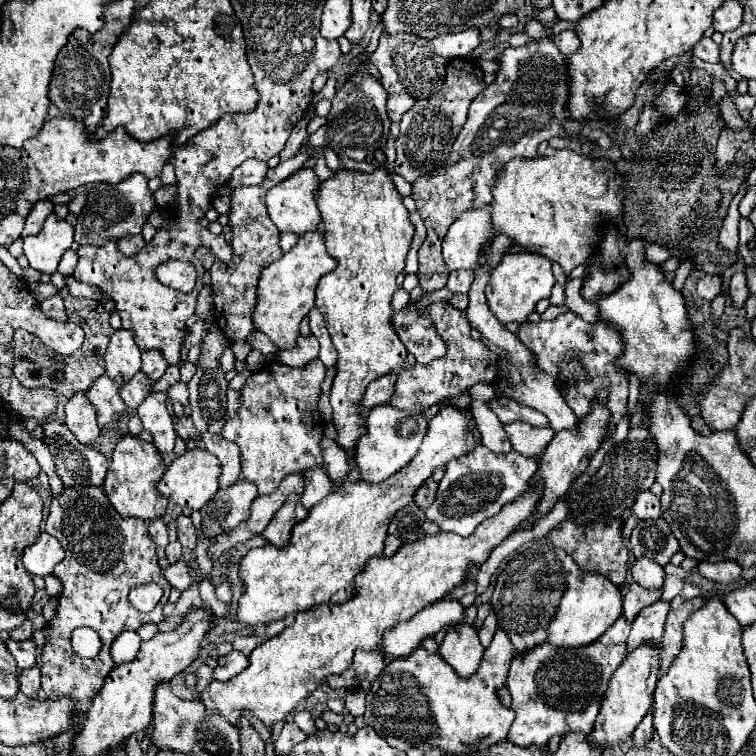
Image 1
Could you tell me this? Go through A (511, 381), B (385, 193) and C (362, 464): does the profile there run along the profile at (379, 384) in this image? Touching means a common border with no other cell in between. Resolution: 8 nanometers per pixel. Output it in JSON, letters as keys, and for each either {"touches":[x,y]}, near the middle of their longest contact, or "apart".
{"A":"apart","B":{"touches":[366,388]},"C":{"touches":[374,407]}}

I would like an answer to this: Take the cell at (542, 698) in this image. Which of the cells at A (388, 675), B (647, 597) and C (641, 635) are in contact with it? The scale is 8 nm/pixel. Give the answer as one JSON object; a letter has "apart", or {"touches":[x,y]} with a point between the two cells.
{"A":{"touches":[512,722]},"B":{"touches":[626,619]},"C":{"touches":[627,638]}}

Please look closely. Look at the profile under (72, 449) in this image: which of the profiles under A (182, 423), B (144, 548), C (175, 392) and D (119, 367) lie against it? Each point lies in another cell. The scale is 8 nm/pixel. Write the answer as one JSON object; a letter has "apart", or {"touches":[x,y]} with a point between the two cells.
{"A":"apart","B":{"touches":[84,485]},"C":"apart","D":"apart"}

